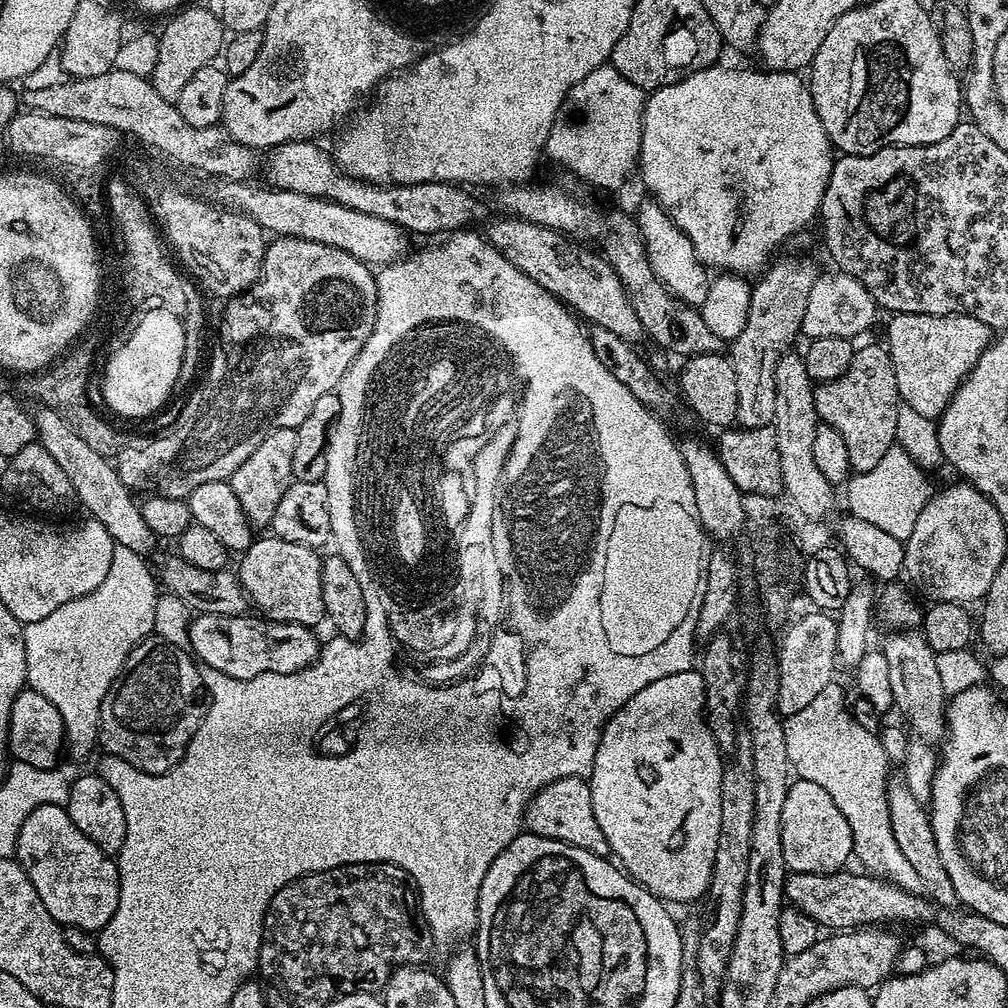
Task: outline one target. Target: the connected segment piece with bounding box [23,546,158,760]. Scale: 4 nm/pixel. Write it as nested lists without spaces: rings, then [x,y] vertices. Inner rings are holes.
[[[117,546],[110,571],[96,590],[58,606],[49,619],[23,625],[27,687],[58,706],[64,719],[66,748],[76,760],[86,759],[92,747],[97,747],[100,704],[120,667],[137,644],[153,635],[158,580],[153,569],[151,572],[144,564],[145,557]]]

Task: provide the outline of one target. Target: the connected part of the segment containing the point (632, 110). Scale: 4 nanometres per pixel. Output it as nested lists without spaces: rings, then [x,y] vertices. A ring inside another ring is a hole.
[[[611,63],[603,64],[598,70],[586,74],[586,78],[578,82],[576,88],[569,90],[556,121],[552,123],[546,145],[547,159],[550,158],[554,163],[569,168],[574,175],[581,176],[584,180],[596,180],[600,188],[622,187],[624,179],[631,172],[633,175],[640,159],[645,99],[645,89],[634,86],[634,82],[622,78],[622,74],[618,74],[618,70],[613,68]]]

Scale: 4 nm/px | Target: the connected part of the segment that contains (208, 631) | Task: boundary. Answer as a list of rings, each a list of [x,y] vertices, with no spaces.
[[[200,614],[188,625],[188,644],[191,655],[205,669],[221,672],[230,678],[249,680],[262,674],[294,674],[298,670],[309,668],[320,655],[322,647],[321,641],[316,641],[316,634],[313,629],[301,624],[266,620],[256,614]]]

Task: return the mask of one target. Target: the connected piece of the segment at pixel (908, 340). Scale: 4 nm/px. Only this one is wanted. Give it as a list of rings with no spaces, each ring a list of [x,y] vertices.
[[[896,314],[891,317],[892,320],[888,324],[888,340],[886,339],[886,347],[890,358],[894,362],[894,378],[898,378],[898,394],[903,404],[910,406],[910,410],[918,410],[918,414],[924,415],[925,418],[939,421],[940,415],[946,410],[946,406],[954,398],[956,391],[960,389],[961,382],[972,372],[973,366],[982,358],[982,354],[987,350],[988,345],[994,339],[993,329],[986,326],[986,322],[978,322],[978,318],[973,316],[931,316],[930,314]]]

